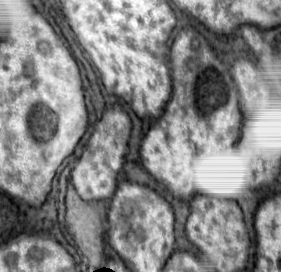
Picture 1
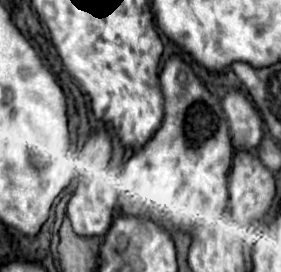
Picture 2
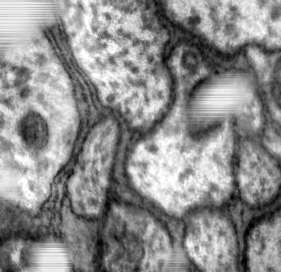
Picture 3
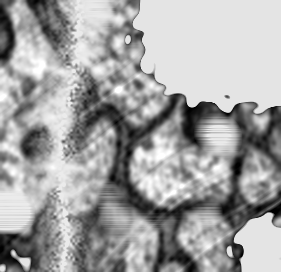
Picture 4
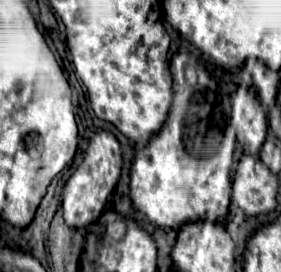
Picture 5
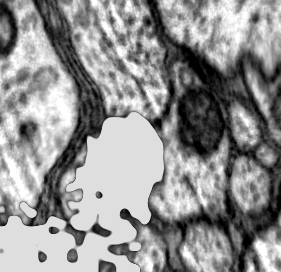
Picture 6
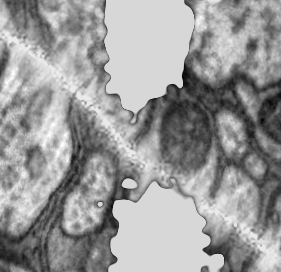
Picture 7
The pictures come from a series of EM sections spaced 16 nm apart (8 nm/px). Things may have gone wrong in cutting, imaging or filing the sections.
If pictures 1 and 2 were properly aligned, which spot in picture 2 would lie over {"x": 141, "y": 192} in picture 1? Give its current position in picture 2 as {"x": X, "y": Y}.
{"x": 137, "y": 223}

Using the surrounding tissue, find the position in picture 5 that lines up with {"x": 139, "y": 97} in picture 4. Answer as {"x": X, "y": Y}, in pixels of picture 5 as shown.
{"x": 135, "y": 106}

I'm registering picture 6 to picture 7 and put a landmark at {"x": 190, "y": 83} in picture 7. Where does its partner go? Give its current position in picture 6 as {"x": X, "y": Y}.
{"x": 203, "y": 71}

